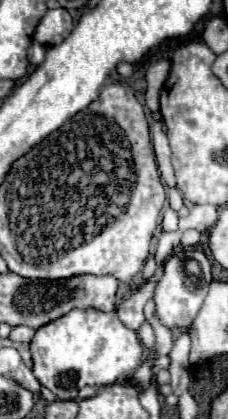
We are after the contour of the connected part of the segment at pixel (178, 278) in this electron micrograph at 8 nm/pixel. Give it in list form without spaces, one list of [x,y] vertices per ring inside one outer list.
[[[189,250],[169,256],[165,262],[165,274],[155,290],[155,304],[157,304],[157,316],[163,326],[173,328],[189,328],[207,296],[207,288],[211,284],[211,262],[207,260],[205,252],[201,250]]]

